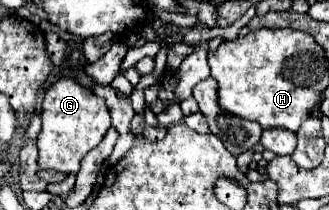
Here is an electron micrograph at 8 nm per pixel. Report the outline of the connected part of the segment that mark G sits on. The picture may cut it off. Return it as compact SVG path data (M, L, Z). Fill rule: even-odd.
M75 78L57 80L43 98L41 108L43 128L37 138L39 148L39 168L57 170L63 174L75 174L79 170L81 158L101 142L111 126L111 110L107 102L95 96L91 90L81 86Z

